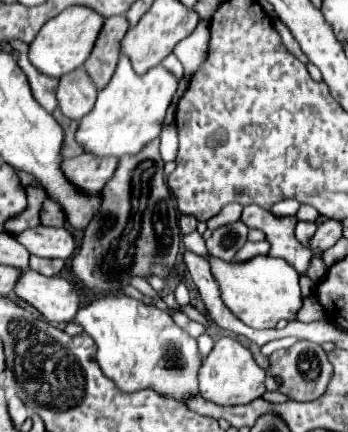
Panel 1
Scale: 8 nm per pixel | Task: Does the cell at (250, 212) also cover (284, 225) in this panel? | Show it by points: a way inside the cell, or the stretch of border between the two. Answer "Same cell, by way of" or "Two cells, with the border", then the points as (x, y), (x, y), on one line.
Same cell, by way of (251, 211), (269, 218)

